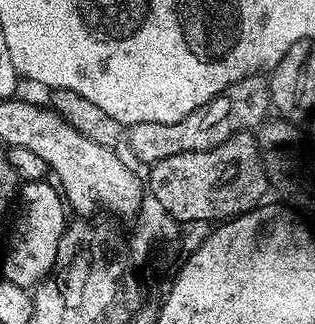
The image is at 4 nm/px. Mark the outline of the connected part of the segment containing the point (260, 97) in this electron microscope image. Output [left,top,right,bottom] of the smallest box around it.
[126,74,272,166]

